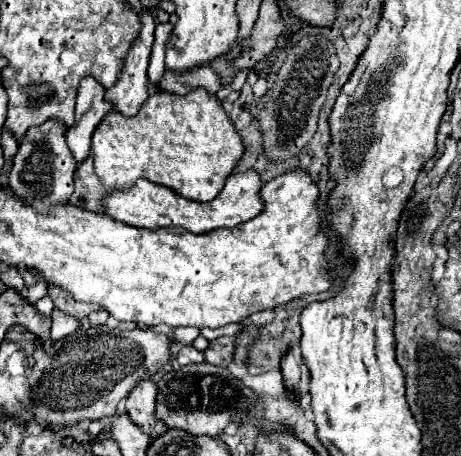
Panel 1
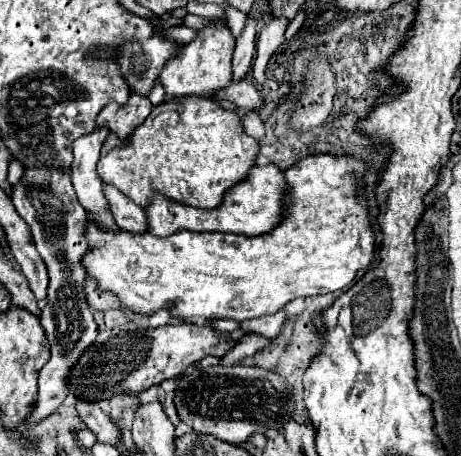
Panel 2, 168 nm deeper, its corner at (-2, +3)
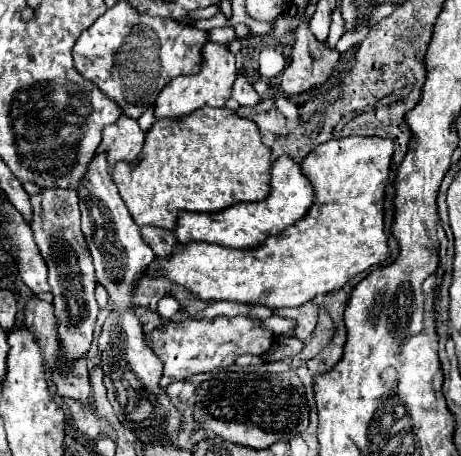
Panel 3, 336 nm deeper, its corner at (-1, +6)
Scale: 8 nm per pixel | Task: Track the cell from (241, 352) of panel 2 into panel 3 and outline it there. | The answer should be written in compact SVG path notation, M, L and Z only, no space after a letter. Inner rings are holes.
M277 338L277 346L273 346L273 350L269 350L269 354L265 354L267 362L277 362L277 360L287 360L297 356L301 350L305 348L305 344L297 338Z

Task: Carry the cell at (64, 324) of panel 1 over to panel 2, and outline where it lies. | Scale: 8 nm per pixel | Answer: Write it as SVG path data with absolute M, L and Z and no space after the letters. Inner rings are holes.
M38 165L38 167L24 167L22 179L12 187L12 203L18 211L18 215L28 223L36 249L40 257L44 259L50 275L48 285L48 305L42 309L40 323L46 331L46 337L52 347L50 361L40 369L38 377L38 399L30 411L30 417L26 419L28 427L38 425L46 417L50 417L60 403L68 395L66 377L80 357L80 353L92 345L92 341L98 335L98 325L92 317L92 311L84 299L82 285L86 281L86 273L82 273L82 265L78 261L82 259L82 253L86 253L88 245L82 237L84 223L88 219L88 213L78 203L74 187L70 183L70 171Z

